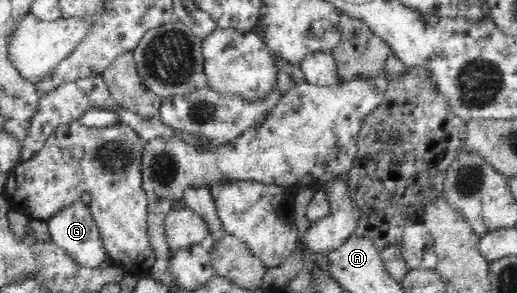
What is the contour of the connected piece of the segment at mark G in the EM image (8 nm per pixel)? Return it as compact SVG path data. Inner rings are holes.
M83 199L75 200L59 213L55 213L46 223L51 239L59 247L62 247L79 267L83 269L101 269L109 265L109 259L112 259L112 257L109 255L109 250L107 250L101 228L93 217L90 202Z

